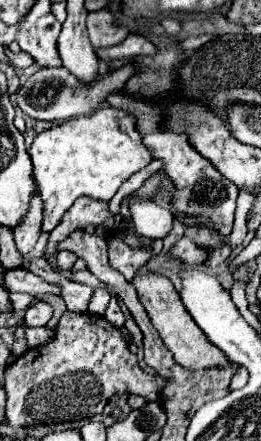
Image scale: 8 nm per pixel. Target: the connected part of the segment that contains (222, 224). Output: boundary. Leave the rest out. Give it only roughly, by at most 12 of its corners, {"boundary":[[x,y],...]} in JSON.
{"boundary":[[184,132],[146,134],[190,226],[232,232],[238,188]]}

